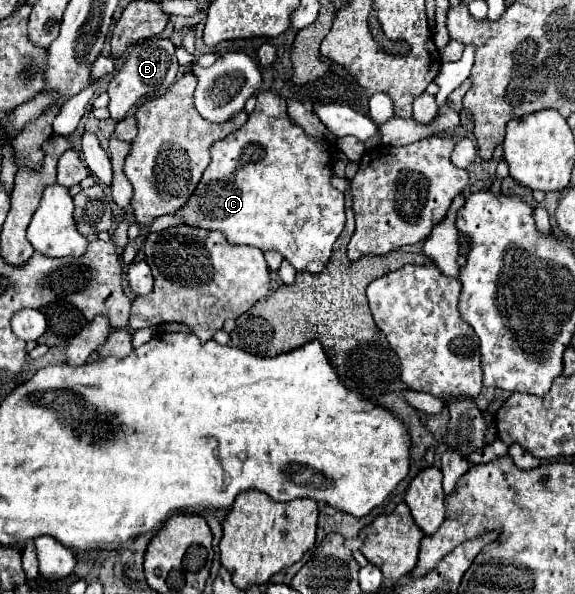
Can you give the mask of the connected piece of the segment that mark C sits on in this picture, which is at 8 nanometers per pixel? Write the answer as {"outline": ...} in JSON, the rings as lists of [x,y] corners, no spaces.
{"outline":[[[259,90],[257,106],[247,124],[213,144],[211,164],[203,172],[203,178],[189,202],[177,214],[183,214],[187,224],[207,230],[221,230],[233,244],[255,246],[263,252],[277,250],[295,270],[321,272],[331,256],[333,242],[345,226],[345,198],[331,184],[335,158],[335,144],[317,142],[307,136],[305,130],[289,118],[285,100],[279,94],[273,90]]]}

